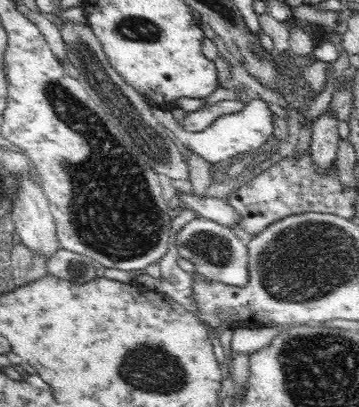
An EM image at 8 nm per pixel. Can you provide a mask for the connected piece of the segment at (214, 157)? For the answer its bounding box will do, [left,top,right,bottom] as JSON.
[150,98,274,168]

